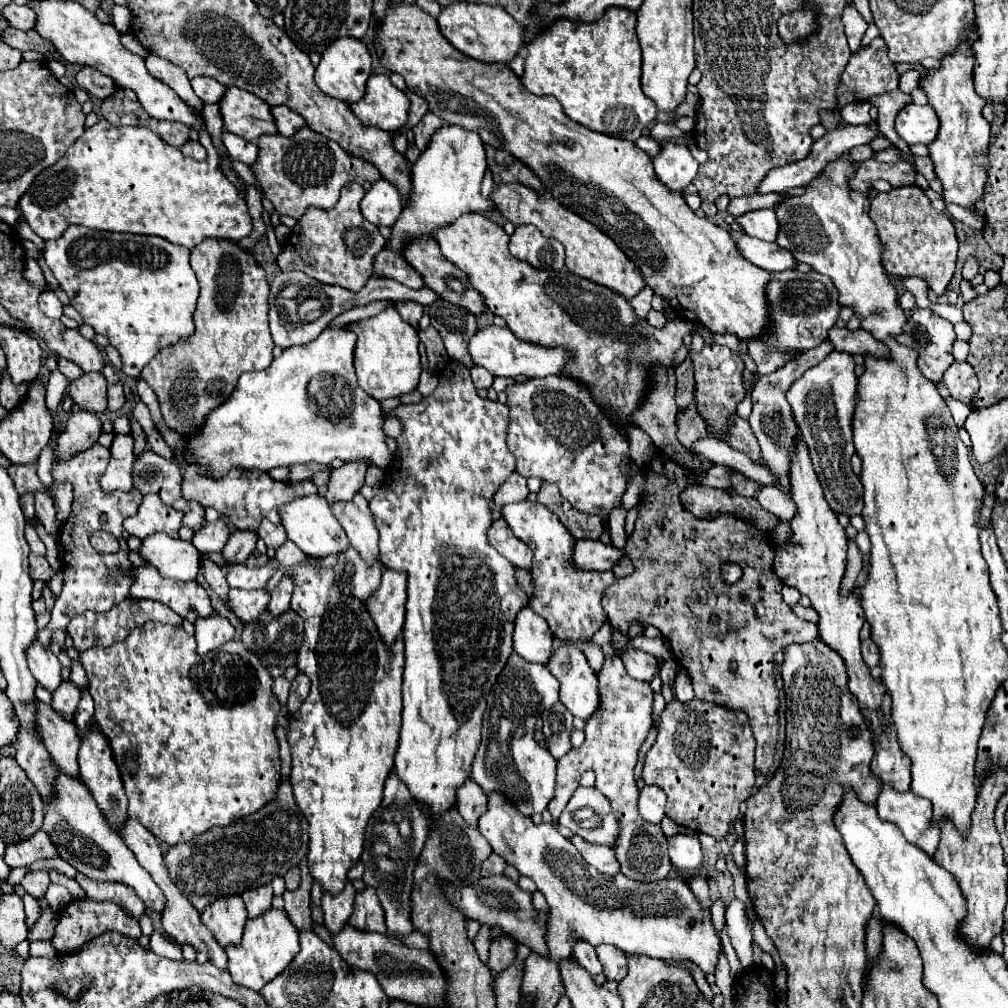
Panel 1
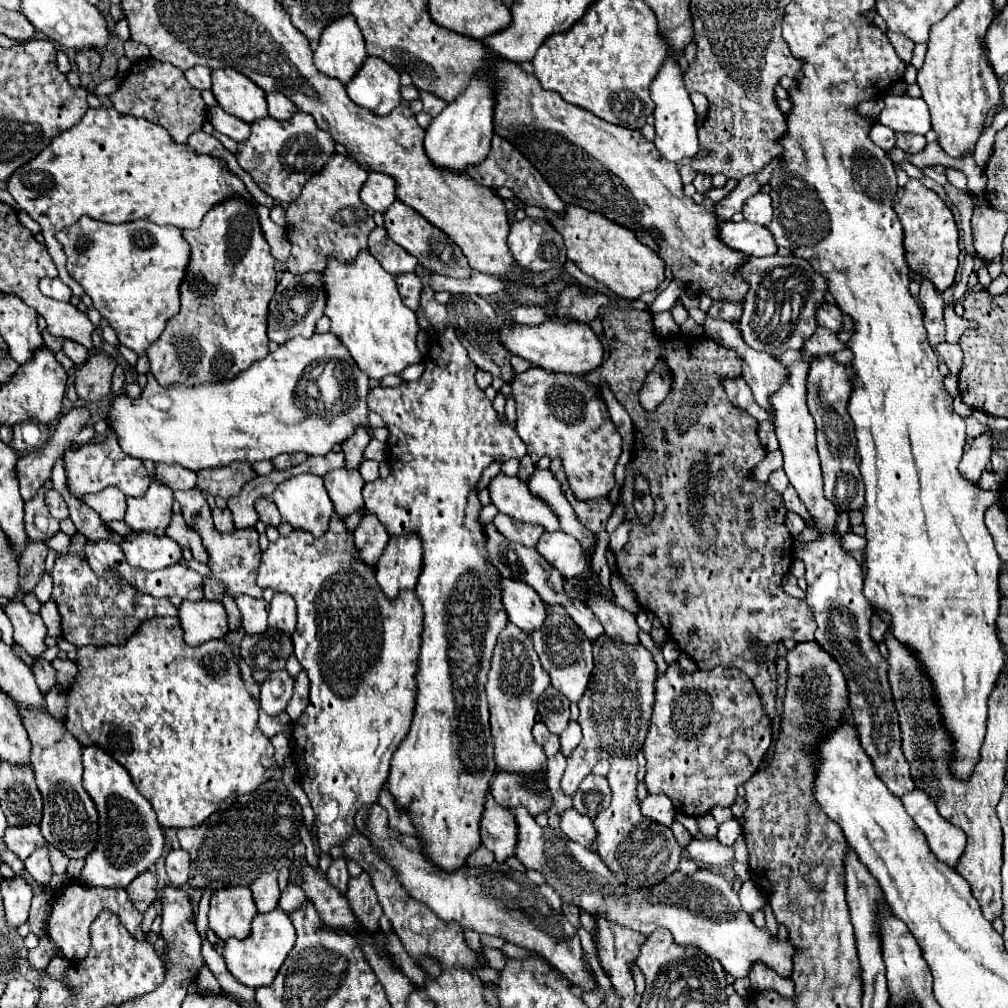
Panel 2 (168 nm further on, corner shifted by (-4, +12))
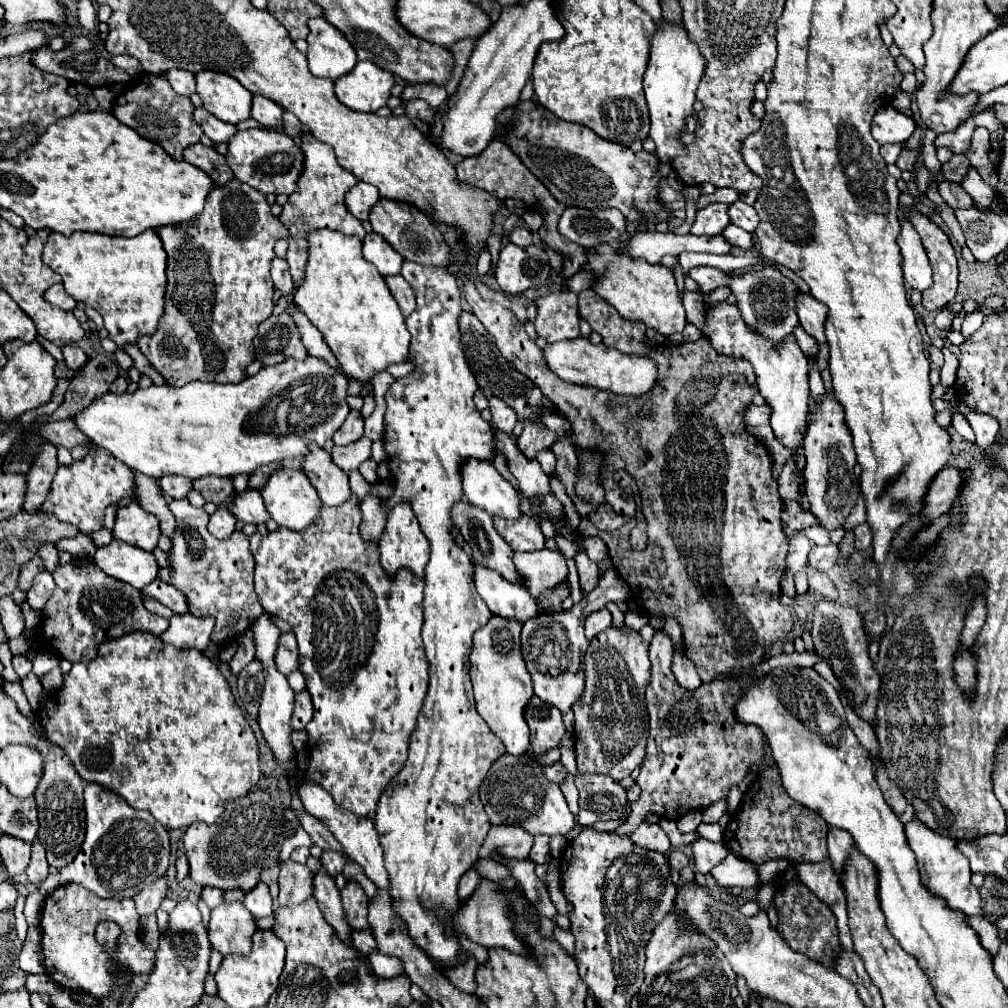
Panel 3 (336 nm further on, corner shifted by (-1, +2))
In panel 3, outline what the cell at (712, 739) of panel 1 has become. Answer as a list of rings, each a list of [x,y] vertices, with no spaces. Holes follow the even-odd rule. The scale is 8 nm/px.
[[[657,631],[649,649],[651,681],[645,689],[651,733],[639,775],[641,797],[631,803],[627,821],[613,831],[617,835],[631,835],[647,813],[677,821],[689,811],[709,807],[727,797],[729,789],[743,781],[753,763],[763,761],[761,729],[737,723],[733,713],[735,703],[741,699],[739,681],[715,679],[703,683],[697,691],[685,691],[669,669],[673,651],[671,637]]]

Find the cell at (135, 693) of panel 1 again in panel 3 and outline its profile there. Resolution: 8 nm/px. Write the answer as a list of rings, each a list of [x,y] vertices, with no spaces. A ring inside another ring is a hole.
[[[127,633],[127,637],[117,637],[115,641],[105,641],[97,649],[97,657],[91,659],[89,663],[79,661],[73,663],[73,669],[63,675],[63,687],[55,691],[53,695],[47,697],[43,709],[37,713],[37,721],[41,723],[45,737],[59,745],[65,755],[71,759],[71,765],[79,773],[81,779],[87,783],[97,783],[117,795],[121,795],[133,809],[145,809],[149,811],[161,825],[167,829],[187,829],[193,821],[203,821],[203,823],[215,823],[221,813],[225,811],[227,801],[233,801],[235,797],[247,795],[259,781],[261,771],[259,771],[259,755],[257,755],[257,739],[243,717],[241,709],[235,705],[233,693],[217,669],[213,661],[209,661],[201,651],[197,649],[175,649],[171,645],[163,645],[163,641],[151,633]]]

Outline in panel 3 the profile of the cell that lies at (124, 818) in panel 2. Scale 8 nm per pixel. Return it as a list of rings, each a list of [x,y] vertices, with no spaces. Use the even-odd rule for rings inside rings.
[[[89,783],[85,787],[85,817],[85,841],[77,857],[71,865],[61,867],[57,875],[49,875],[43,885],[39,885],[43,897],[59,885],[79,883],[97,897],[125,899],[135,897],[145,885],[165,875],[171,859],[169,831],[159,825],[149,811],[135,811],[123,801],[123,797],[101,785]]]

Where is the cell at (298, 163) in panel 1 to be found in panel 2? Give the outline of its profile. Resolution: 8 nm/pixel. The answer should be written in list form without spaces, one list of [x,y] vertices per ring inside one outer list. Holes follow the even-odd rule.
[[[296,113],[288,121],[276,121],[272,117],[254,121],[252,133],[246,141],[238,143],[236,159],[240,167],[252,175],[252,179],[278,203],[290,203],[298,199],[306,181],[322,171],[330,157],[336,153],[336,141],[330,133],[322,131],[312,115]]]

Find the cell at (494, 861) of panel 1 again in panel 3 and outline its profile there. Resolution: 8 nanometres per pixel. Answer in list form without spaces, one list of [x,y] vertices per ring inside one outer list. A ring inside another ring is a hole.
[[[471,867],[469,871],[465,871],[465,875],[461,877],[461,881],[459,881],[459,899],[461,901],[465,901],[469,895],[471,895],[471,891],[477,887],[477,883],[479,883],[479,873]]]

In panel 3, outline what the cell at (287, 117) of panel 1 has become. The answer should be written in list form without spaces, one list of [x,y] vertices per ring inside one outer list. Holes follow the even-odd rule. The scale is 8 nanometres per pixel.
[[[255,95],[253,97],[253,107],[251,107],[251,117],[255,121],[259,121],[263,127],[275,127],[275,125],[283,125],[281,121],[283,115],[283,107],[279,107],[277,103],[273,103],[267,97]]]

